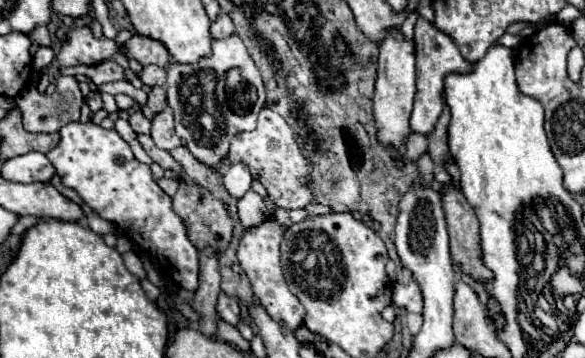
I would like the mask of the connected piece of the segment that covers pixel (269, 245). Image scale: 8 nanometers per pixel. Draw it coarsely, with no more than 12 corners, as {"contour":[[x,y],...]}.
{"contour":[[265,219],[237,259],[257,301],[295,331],[305,309],[281,271],[287,227]]}

